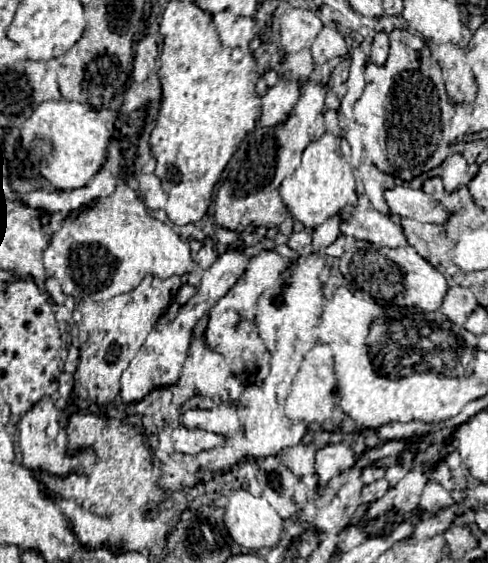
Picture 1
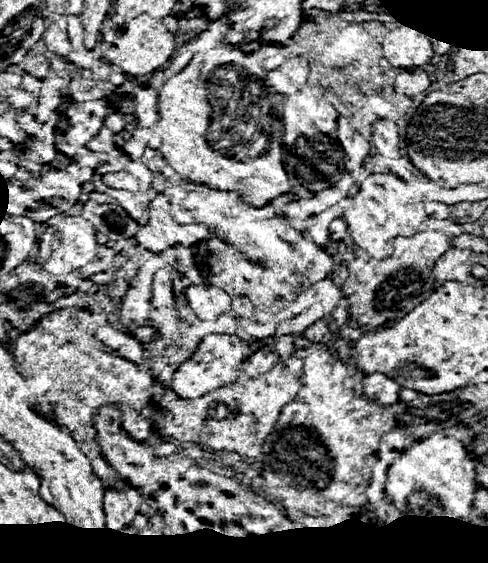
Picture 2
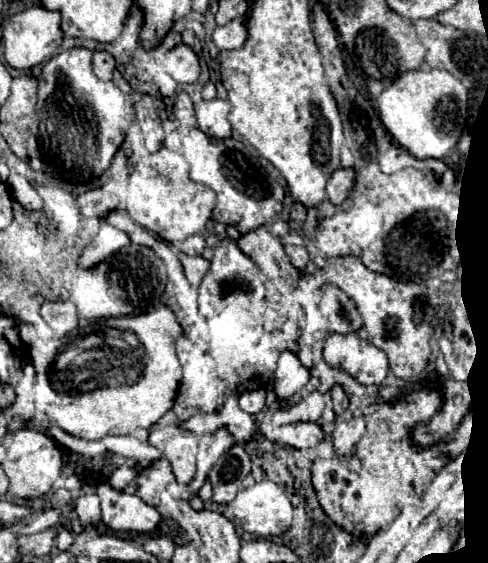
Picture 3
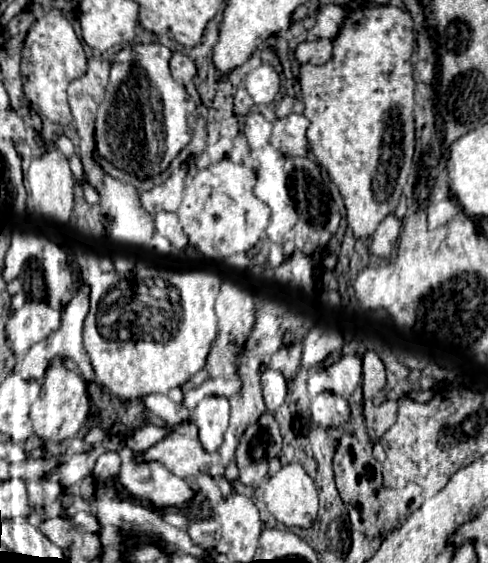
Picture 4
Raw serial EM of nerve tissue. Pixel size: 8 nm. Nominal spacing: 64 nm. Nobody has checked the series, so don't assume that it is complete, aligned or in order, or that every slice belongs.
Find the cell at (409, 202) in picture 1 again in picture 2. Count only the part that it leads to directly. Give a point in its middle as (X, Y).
(386, 133)

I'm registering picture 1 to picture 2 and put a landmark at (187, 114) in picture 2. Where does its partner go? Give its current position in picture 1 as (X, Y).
(422, 394)

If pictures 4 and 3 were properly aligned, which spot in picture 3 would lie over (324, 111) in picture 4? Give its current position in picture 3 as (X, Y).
(244, 92)

